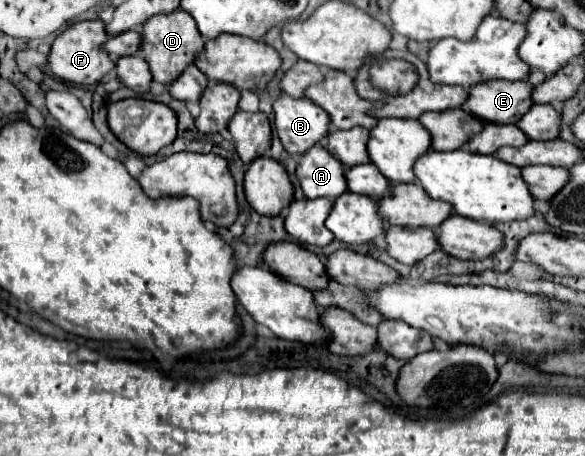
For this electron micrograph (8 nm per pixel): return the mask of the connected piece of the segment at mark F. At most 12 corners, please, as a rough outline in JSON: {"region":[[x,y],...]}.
{"region":[[78,21],[52,43],[48,69],[92,85],[114,69],[104,23]]}

